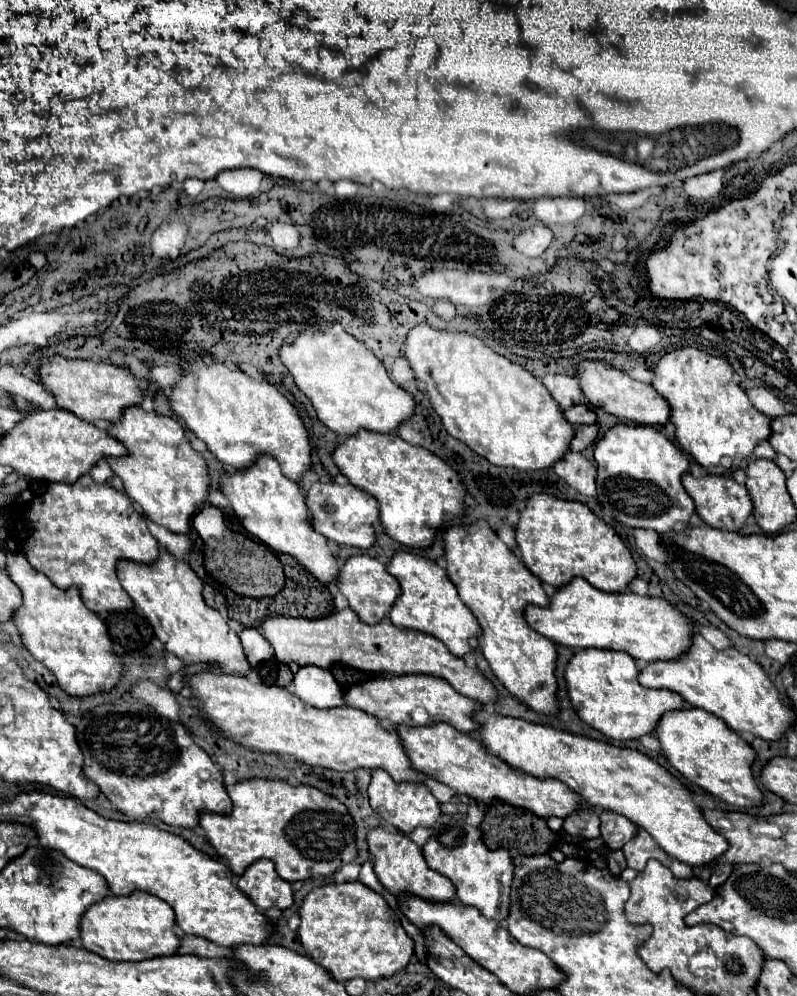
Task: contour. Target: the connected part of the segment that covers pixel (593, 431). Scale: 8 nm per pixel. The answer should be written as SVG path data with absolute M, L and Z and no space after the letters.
M598 424L576 426L576 434L574 434L572 442L570 442L570 448L572 448L572 452L582 452L588 446L592 446L596 438L598 438Z

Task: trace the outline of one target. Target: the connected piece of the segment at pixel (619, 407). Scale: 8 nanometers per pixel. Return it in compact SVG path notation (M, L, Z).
M600 360L580 362L578 380L582 384L582 390L588 402L594 408L602 408L616 418L622 418L626 422L640 424L640 426L664 426L670 420L670 404L664 396L660 396L650 384L638 382L630 378L626 372L620 372Z

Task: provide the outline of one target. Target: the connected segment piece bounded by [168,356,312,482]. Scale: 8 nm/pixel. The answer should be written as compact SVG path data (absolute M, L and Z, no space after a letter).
M206 356L192 358L188 364L188 374L172 388L168 398L174 412L208 446L208 450L222 464L230 464L236 470L246 470L258 456L268 454L278 460L282 472L290 480L300 482L302 474L308 472L312 464L312 444L308 430L290 400L266 380L258 382L242 370L230 370L226 364Z

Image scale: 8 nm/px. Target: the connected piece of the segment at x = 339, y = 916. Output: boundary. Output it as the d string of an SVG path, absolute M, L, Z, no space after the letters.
M360 880L344 884L332 882L314 888L304 898L298 914L302 920L298 928L302 946L334 980L388 978L406 968L414 954L414 940L402 928L396 912L382 894L370 890Z

